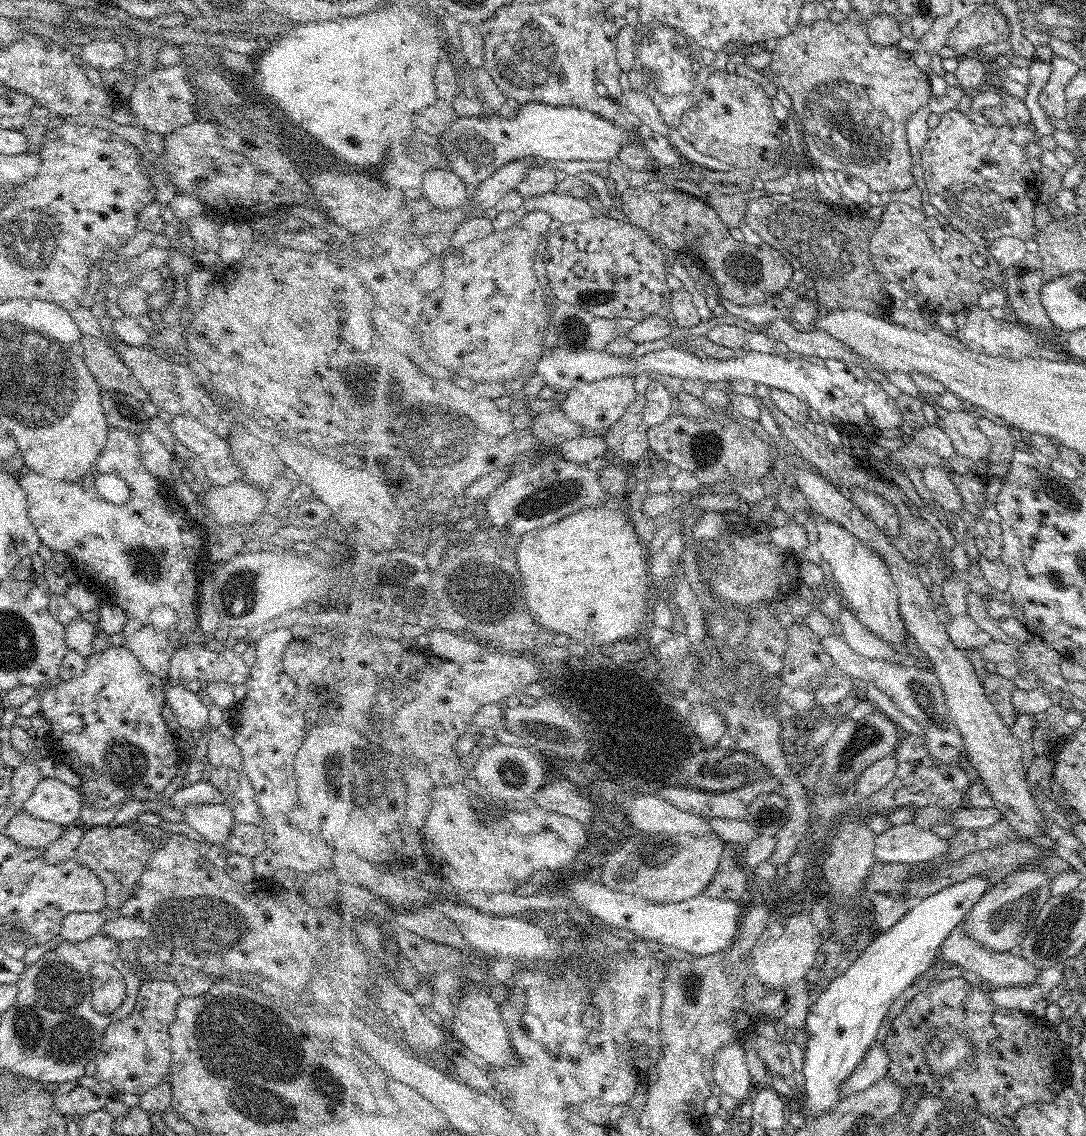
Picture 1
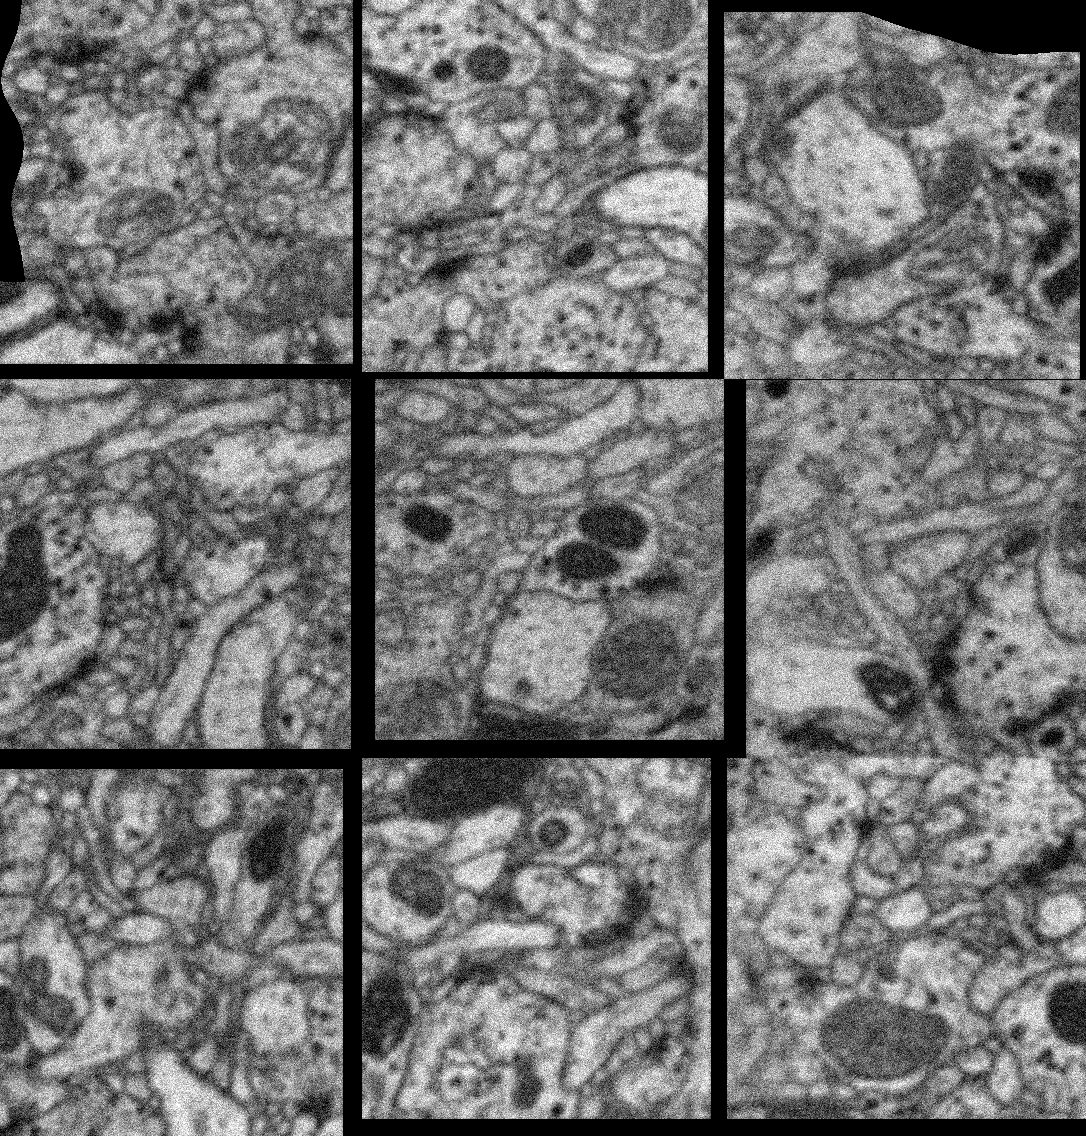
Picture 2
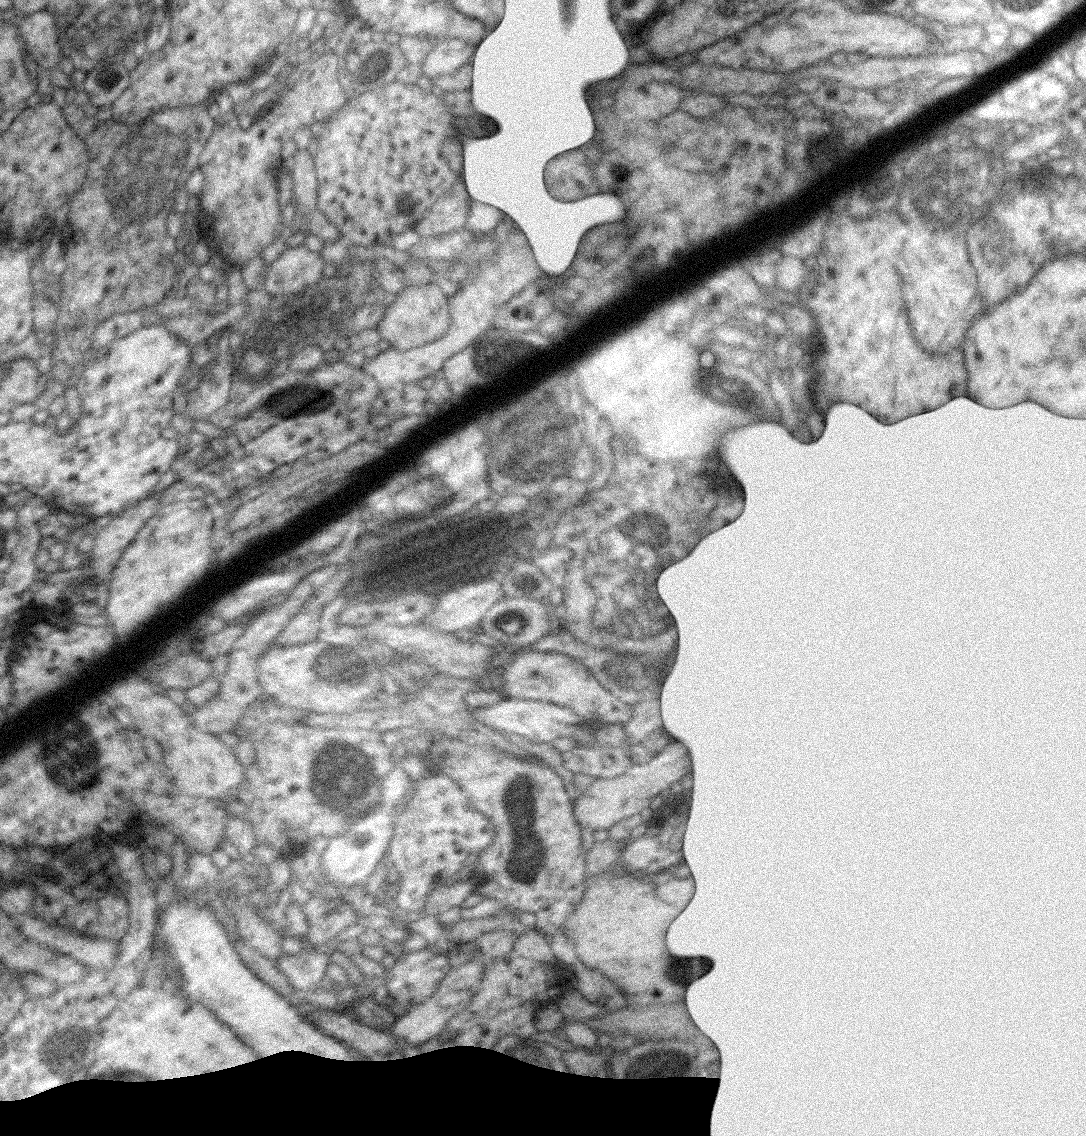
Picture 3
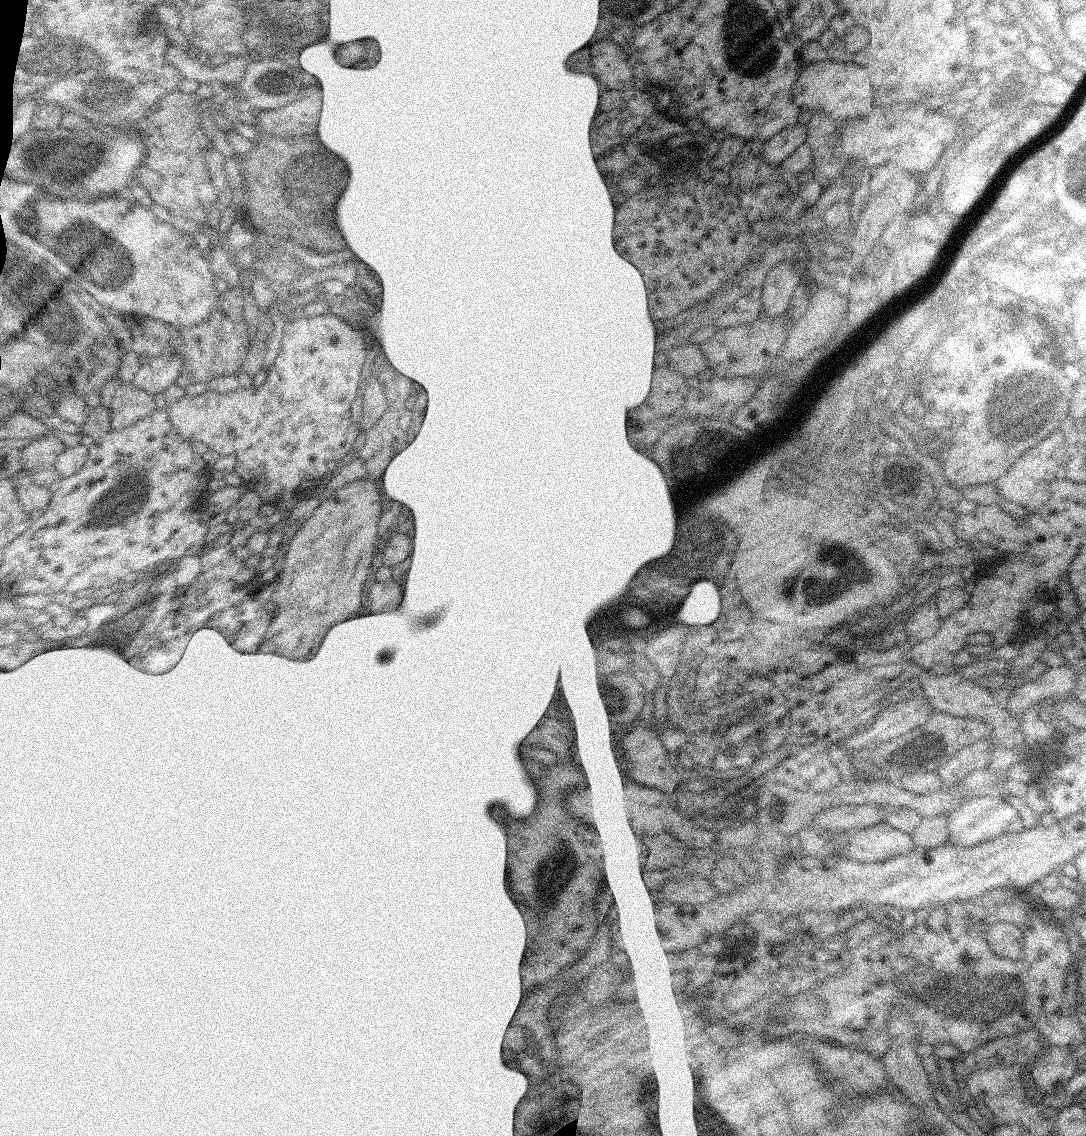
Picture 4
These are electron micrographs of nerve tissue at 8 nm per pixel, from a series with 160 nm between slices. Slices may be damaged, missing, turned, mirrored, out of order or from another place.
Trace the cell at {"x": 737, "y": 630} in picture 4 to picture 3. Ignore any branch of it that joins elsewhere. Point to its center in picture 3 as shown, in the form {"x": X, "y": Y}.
{"x": 592, "y": 430}

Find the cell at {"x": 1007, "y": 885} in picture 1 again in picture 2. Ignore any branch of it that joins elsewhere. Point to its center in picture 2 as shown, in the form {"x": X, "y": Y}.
{"x": 48, "y": 978}

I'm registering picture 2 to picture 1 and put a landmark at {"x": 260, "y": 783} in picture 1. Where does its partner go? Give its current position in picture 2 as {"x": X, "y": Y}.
{"x": 831, "y": 876}

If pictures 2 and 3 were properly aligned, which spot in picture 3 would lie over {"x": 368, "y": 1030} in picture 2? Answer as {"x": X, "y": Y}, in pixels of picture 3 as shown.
{"x": 333, "y": 806}

